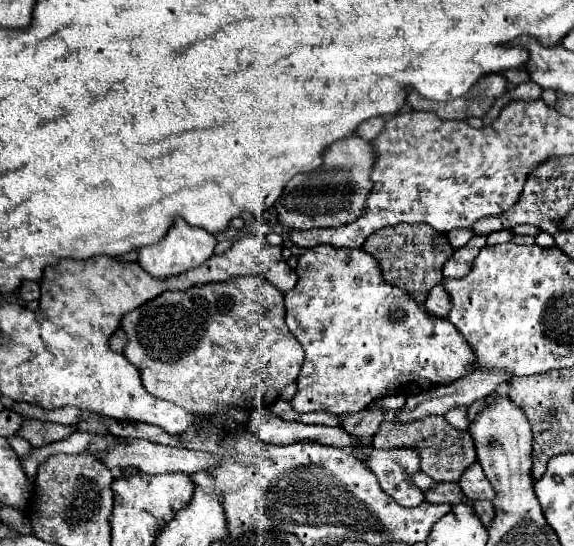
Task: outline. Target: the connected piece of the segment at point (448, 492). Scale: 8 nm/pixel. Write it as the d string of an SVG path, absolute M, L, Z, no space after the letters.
M437 484L433 490L425 492L427 502L441 502L441 504L459 504L465 500L459 484Z

